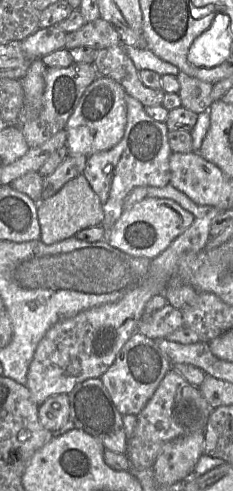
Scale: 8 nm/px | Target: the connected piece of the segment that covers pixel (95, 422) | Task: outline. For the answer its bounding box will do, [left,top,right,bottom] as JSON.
[67,379,127,454]

